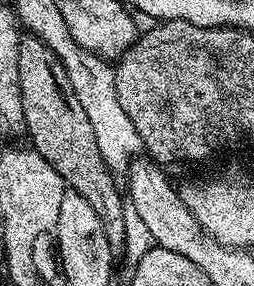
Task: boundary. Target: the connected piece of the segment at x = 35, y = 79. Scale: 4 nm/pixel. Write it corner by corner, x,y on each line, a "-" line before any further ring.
23,34
20,35
17,46
17,70
19,71
19,101
23,107
21,124
22,127
27,127
27,132
31,135
30,147
41,154
41,158
45,158
45,162
49,162
49,166
53,166
57,174
61,174
64,185
70,191
81,194
81,198
85,198
85,202
89,202
89,206
97,210
97,218
101,218
101,226
105,230
105,242
109,242
112,253
122,253
125,246
125,210
123,209
125,196
124,193
119,193
114,180
116,177
102,158
97,137
93,134
93,127
86,117
84,107
77,102
77,95
73,92
65,66
41,38
32,34

